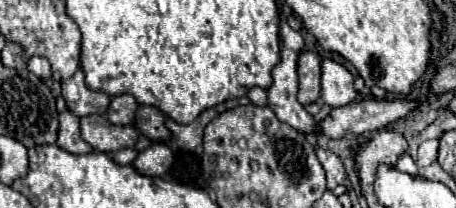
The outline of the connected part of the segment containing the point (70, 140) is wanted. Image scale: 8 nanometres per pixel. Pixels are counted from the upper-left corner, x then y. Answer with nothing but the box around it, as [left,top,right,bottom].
[56,109,92,153]

